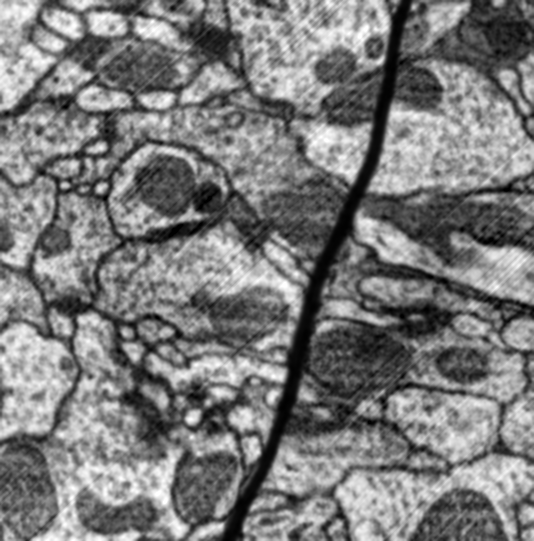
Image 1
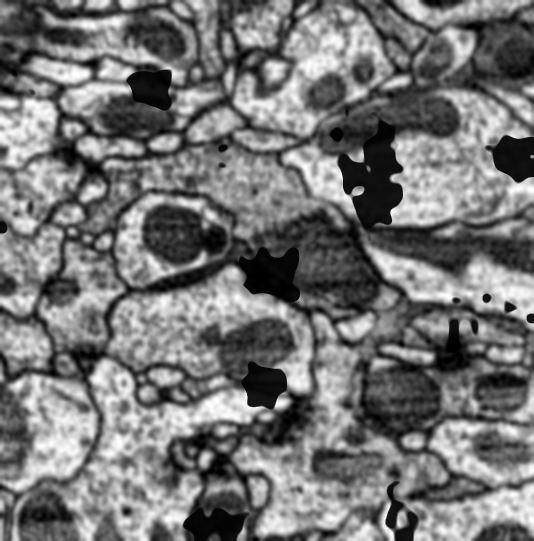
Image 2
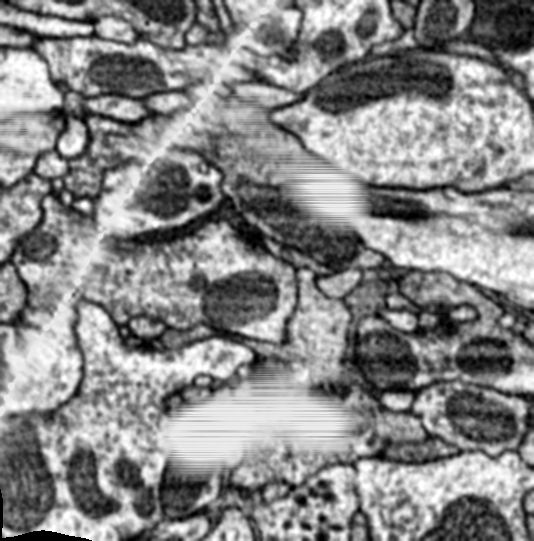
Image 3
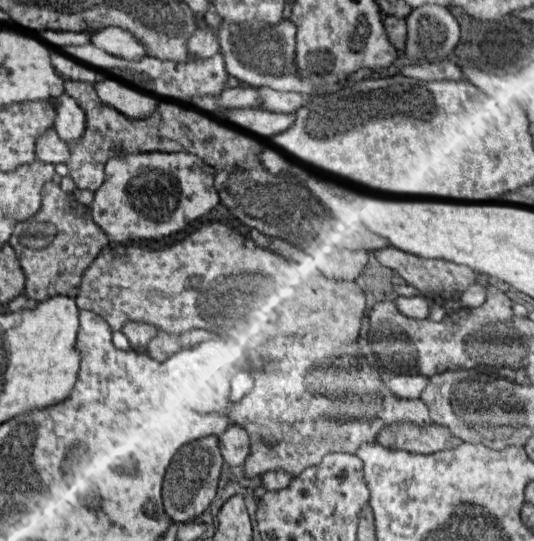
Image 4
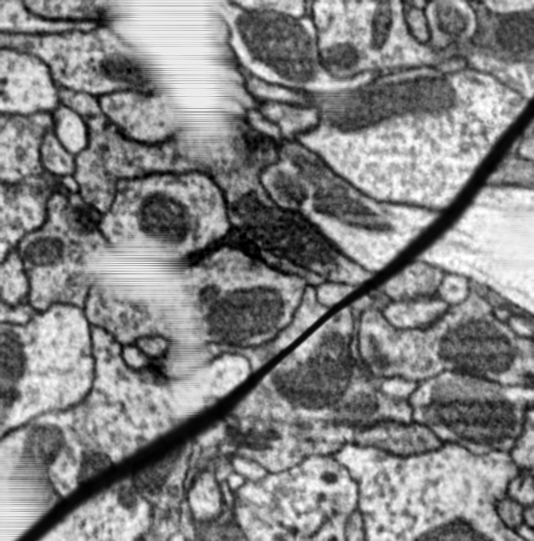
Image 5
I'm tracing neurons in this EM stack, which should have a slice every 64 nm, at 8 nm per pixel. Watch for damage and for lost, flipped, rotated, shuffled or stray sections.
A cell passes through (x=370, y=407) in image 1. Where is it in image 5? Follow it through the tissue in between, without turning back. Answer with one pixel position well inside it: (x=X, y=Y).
(x=396, y=386)

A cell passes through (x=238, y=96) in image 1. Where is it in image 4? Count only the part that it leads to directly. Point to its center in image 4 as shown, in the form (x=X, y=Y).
(x=259, y=122)

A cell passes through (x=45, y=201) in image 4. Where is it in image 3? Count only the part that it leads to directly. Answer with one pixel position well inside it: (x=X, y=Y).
(x=54, y=262)

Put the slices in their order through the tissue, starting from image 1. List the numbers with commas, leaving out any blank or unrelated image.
1, 2, 3, 4, 5

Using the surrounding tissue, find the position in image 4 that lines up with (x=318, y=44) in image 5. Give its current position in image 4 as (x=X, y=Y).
(x=300, y=47)

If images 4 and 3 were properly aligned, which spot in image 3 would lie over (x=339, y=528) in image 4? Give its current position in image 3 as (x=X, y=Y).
(x=336, y=534)

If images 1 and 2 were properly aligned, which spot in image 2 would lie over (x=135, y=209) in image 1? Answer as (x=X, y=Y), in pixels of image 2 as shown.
(x=143, y=254)

